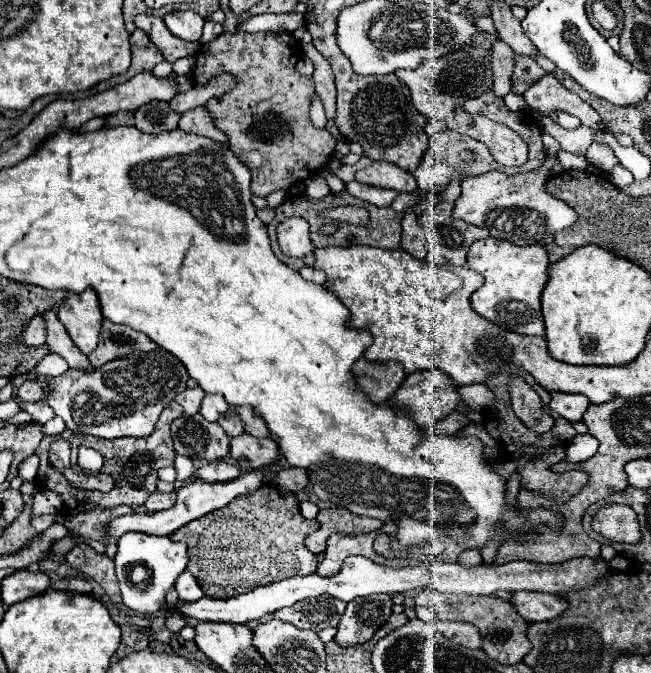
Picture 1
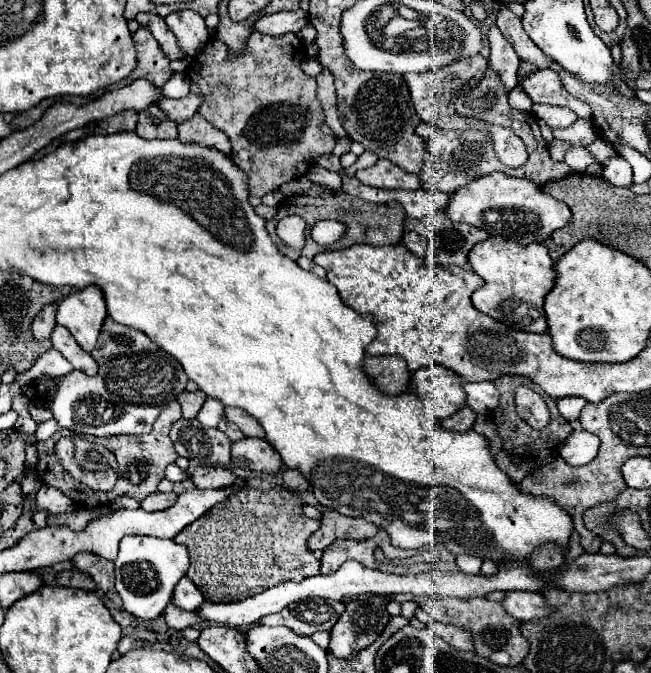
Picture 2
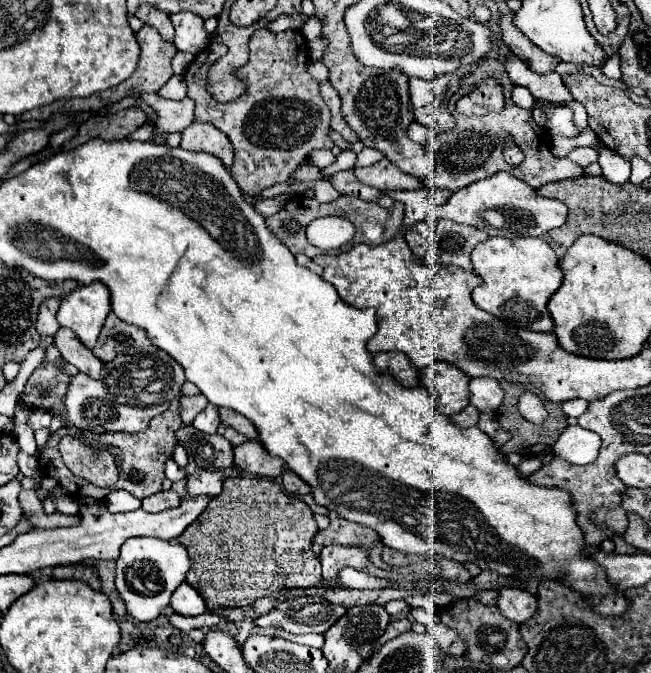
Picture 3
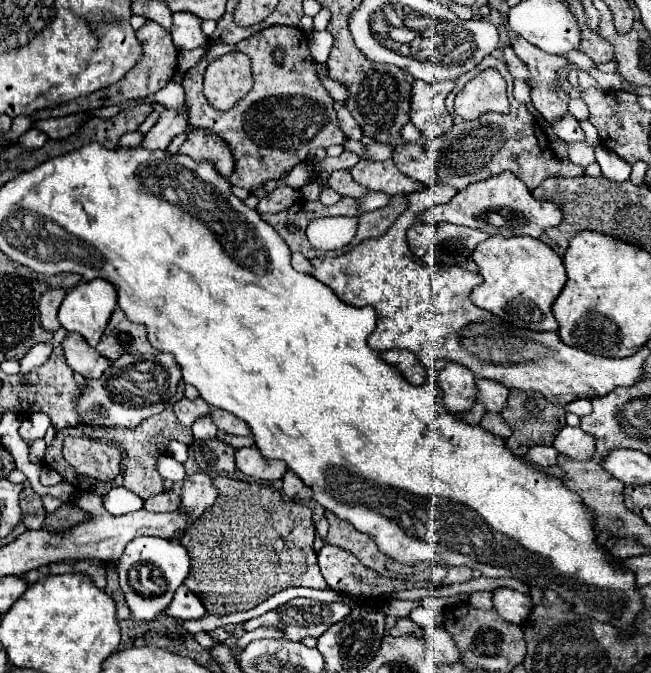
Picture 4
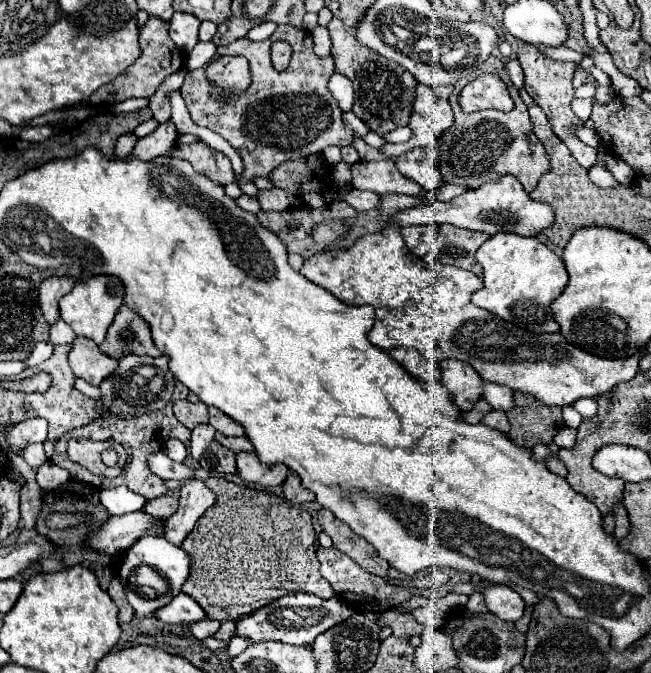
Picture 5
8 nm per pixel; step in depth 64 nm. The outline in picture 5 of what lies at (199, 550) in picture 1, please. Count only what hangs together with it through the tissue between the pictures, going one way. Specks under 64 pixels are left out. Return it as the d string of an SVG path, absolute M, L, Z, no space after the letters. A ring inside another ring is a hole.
M220 476L208 478L206 486L216 494L216 504L204 512L182 544L192 558L190 576L182 590L204 608L208 618L228 622L286 592L334 596L330 582L318 570L316 532L306 508L292 506L274 492L240 486Z

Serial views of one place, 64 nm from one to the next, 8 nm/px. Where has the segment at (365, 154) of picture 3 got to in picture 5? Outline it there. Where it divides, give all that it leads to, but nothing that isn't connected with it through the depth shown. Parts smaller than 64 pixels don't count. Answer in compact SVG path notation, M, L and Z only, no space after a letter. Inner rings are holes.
M426 84L416 86L416 100L412 106L412 116L410 116L410 128L414 136L404 142L404 144L384 144L380 152L384 156L400 156L416 146L430 146L434 144L442 132L446 132L452 122L454 114L448 104L448 96L452 92L452 86L436 86L428 88Z

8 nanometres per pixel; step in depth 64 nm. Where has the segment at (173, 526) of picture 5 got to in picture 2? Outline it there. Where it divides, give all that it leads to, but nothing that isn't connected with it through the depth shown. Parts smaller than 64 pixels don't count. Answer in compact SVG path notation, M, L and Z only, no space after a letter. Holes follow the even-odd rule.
M200 466L192 474L192 482L198 488L222 488L234 484L238 476L230 468L214 468L214 466Z

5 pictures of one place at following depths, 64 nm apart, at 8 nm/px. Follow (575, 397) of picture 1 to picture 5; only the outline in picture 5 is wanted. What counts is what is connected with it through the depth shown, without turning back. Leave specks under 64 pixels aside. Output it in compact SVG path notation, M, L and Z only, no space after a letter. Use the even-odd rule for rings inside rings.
M580 398L580 400L576 400L576 404L572 404L572 408L576 410L576 412L580 412L584 418L588 418L588 416L592 416L592 414L596 414L596 402L592 400L592 398Z

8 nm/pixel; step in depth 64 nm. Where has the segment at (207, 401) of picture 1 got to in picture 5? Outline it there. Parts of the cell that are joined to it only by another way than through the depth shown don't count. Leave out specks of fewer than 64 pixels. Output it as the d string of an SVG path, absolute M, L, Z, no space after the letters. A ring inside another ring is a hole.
M200 424L192 430L192 442L190 442L190 454L198 460L204 452L204 448L214 440L216 430L210 424Z

